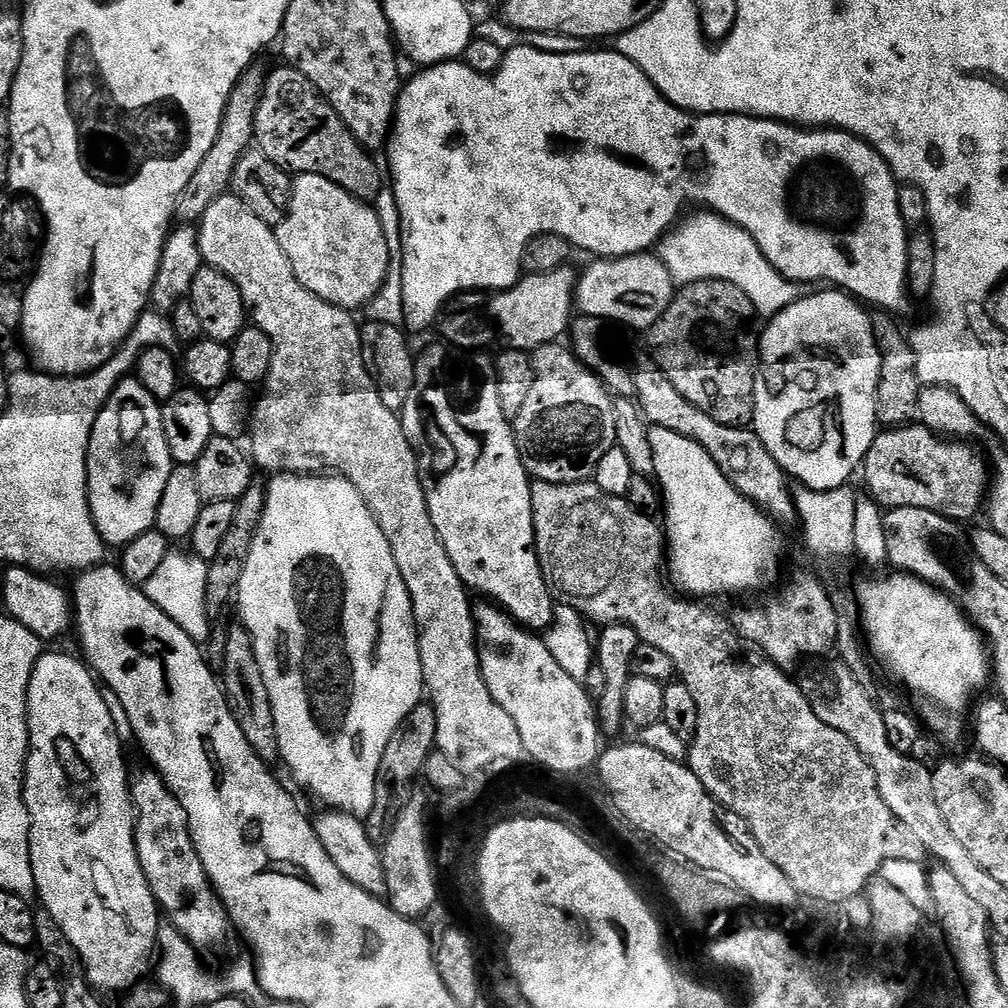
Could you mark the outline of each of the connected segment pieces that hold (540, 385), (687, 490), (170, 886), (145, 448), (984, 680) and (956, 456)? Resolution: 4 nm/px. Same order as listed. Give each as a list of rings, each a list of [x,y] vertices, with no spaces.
[[[563,343],[543,344],[531,353],[534,366],[534,387],[526,397],[522,410],[514,418],[516,445],[529,477],[533,481],[545,480],[555,484],[588,482],[596,475],[602,454],[613,448],[616,442],[616,415],[612,409],[613,397],[604,383],[576,357],[571,347]]]
[[[655,426],[649,427],[648,437],[650,450],[654,450],[654,480],[662,497],[662,513],[668,519],[666,572],[671,583],[689,597],[708,598],[704,596],[736,596],[739,592],[756,592],[767,580],[774,579],[780,568],[780,555],[784,552],[781,525],[754,501],[744,497],[724,477],[722,470],[718,470],[714,458],[710,458],[698,442],[682,438],[682,434],[674,434],[674,430]]]
[[[154,770],[140,772],[131,777],[130,793],[135,817],[136,850],[138,862],[142,866],[142,874],[146,874],[146,882],[154,894],[160,911],[166,917],[171,927],[177,928],[198,950],[204,948],[220,948],[228,940],[228,931],[233,931],[234,925],[228,918],[220,895],[212,889],[210,878],[198,858],[198,850],[190,838],[188,816],[182,810],[178,798],[164,785],[164,779]]]
[[[125,378],[118,382],[118,386],[110,394],[108,401],[100,408],[100,413],[96,416],[96,421],[92,427],[90,442],[88,443],[88,501],[90,502],[90,510],[92,511],[98,534],[104,540],[105,545],[112,547],[113,544],[116,550],[123,549],[125,544],[134,542],[134,538],[138,538],[138,534],[146,534],[149,530],[156,527],[158,502],[162,502],[162,490],[166,490],[166,478],[170,478],[174,467],[172,455],[166,446],[166,434],[162,430],[162,414],[160,410],[161,405],[148,393],[146,386],[142,386],[140,380]]]
[[[899,570],[893,576],[880,576],[877,580],[864,580],[854,588],[860,605],[860,622],[871,655],[884,663],[884,668],[904,688],[909,688],[932,709],[928,712],[928,724],[944,740],[956,740],[964,728],[963,712],[973,707],[975,692],[990,684],[990,652],[979,628],[964,615],[959,604],[933,584],[927,584],[918,576]]]
[[[919,422],[905,424],[902,428],[884,428],[877,431],[874,442],[862,465],[867,495],[880,503],[885,510],[894,508],[925,508],[948,519],[965,522],[976,511],[983,509],[990,492],[990,464],[972,449],[973,445],[955,438],[937,436]]]

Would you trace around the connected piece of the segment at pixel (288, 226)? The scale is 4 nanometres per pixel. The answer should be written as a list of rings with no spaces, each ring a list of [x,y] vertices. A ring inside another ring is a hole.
[[[297,175],[292,180],[288,213],[274,231],[278,246],[282,246],[294,270],[294,278],[318,298],[339,308],[363,309],[383,286],[389,254],[378,214],[371,203],[354,198],[330,178]]]

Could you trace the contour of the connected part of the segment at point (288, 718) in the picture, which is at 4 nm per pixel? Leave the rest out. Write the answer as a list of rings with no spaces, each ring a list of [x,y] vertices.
[[[286,472],[276,474],[266,484],[268,497],[262,522],[256,531],[254,542],[250,546],[250,558],[246,558],[246,570],[242,570],[238,589],[242,627],[252,639],[254,654],[262,670],[262,682],[266,682],[266,694],[270,694],[270,706],[274,708],[274,726],[278,734],[280,760],[292,771],[292,776],[312,796],[321,800],[321,805],[332,810],[349,812],[352,816],[366,818],[376,807],[376,779],[382,766],[382,753],[386,751],[386,742],[390,734],[422,702],[426,689],[424,671],[420,657],[420,635],[416,633],[416,619],[410,602],[410,590],[402,582],[398,562],[394,562],[394,550],[382,534],[382,526],[370,514],[362,494],[345,476],[335,474],[297,474]]]

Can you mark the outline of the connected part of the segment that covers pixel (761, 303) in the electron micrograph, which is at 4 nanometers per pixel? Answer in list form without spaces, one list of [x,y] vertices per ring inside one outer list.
[[[696,210],[693,212],[696,213],[689,220],[681,219],[675,227],[665,232],[658,245],[660,260],[677,285],[693,284],[696,280],[725,280],[738,286],[738,290],[742,290],[742,294],[746,294],[746,298],[750,298],[750,302],[754,302],[754,310],[757,317],[760,318],[776,316],[782,310],[790,307],[795,300],[800,299],[801,285],[797,281],[788,280],[778,270],[774,270],[774,266],[770,266],[766,254],[762,254],[762,250],[758,250],[758,242],[754,242],[754,238],[750,238],[750,234],[746,234],[746,230],[742,230],[734,222],[724,220],[714,211]]]

